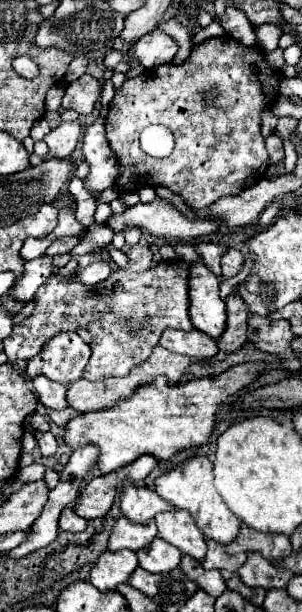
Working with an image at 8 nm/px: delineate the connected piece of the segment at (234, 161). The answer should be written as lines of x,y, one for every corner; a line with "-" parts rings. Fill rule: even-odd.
227,35
205,39
193,45
189,59
181,65
169,63
157,69
149,69
135,79
125,79
121,91
111,101
109,113
105,119
109,145
123,167
123,173
117,179
117,187
121,191
123,189
137,191
143,185
149,185
149,183
153,185
147,173
157,173
157,185
163,185
171,189
173,193
181,195
191,209
199,211
213,205
219,197
237,195
241,193
241,189
255,185
257,181
263,179
269,167
267,163
269,155
265,149
265,139
261,135
261,113
263,109
275,105
281,79
283,79
283,73
267,65
263,49
259,49
257,45
245,47
-
211,91
215,91
215,99
213,103
207,103
207,93
-
153,123
161,123
169,127
175,135
175,149
169,157
153,159
145,155
139,147
141,131

